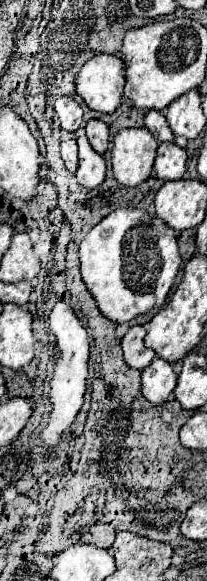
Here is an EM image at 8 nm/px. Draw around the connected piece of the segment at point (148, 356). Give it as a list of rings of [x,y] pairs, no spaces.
[[[135,325],[129,329],[129,333],[123,337],[123,343],[121,343],[125,363],[137,371],[143,371],[155,359],[155,353],[145,347],[143,339],[145,339],[145,329],[141,325]]]

